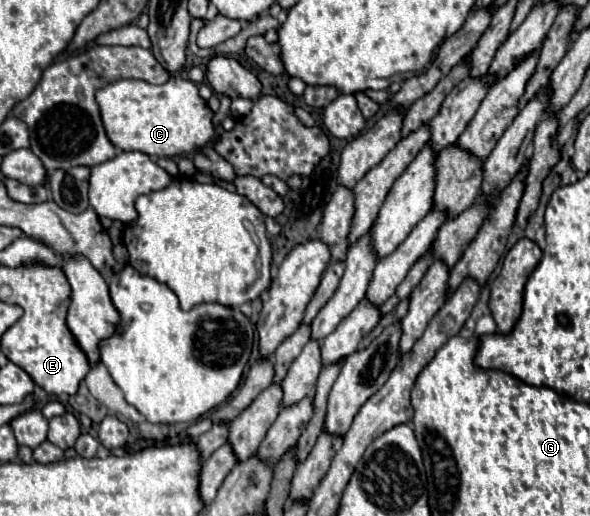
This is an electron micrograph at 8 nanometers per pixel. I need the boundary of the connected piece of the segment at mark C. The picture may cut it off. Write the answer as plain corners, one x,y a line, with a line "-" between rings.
175,75
163,85
121,79
101,87
95,97
101,109
101,119
103,119
109,141
123,151
141,151
145,155
157,155
157,157
181,157
181,155
195,153
215,137
213,111
207,107
207,101
201,99
197,85
189,79
181,79

